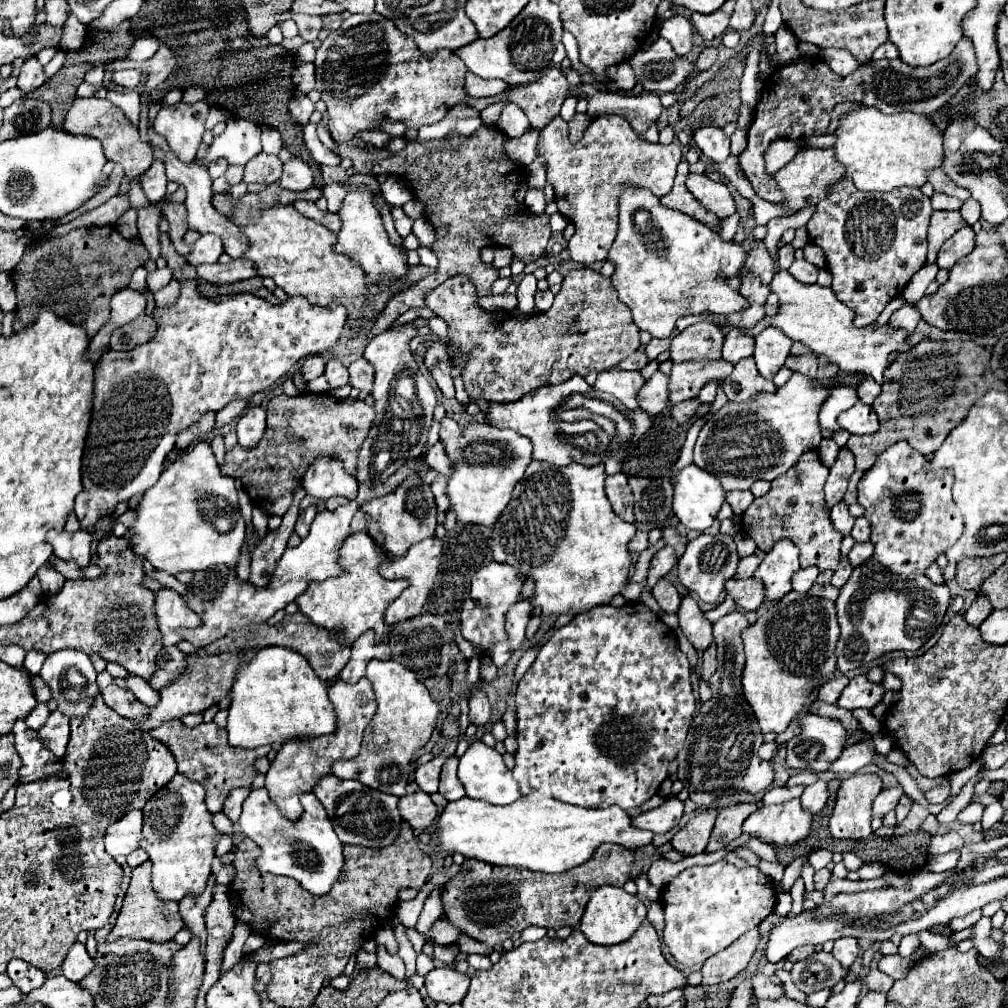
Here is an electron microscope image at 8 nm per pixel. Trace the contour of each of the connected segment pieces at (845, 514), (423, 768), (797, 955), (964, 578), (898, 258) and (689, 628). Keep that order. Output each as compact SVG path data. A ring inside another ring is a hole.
M841 501L841 503L837 503L837 507L831 509L831 521L833 521L833 527L835 527L839 533L849 535L851 529L853 529L855 517L851 517L847 503Z
M451 740L445 749L445 752L435 757L433 761L425 763L425 765L419 765L417 771L415 771L415 783L425 791L425 793L437 793L437 787L439 787L439 773L441 773L441 767L445 765L445 761L455 753L458 741Z
M804 945L801 947L797 947L790 953L790 955L787 957L787 960L792 963L795 963L802 959L805 959L814 952L815 952L815 947L813 945Z
M999 553L993 557L983 557L983 559L963 559L957 565L957 577L955 579L963 589L979 591L981 583L989 575L993 575L993 571L997 571L1005 563L1005 559L1007 559L1005 553Z
M835 183L829 195L817 203L813 217L807 223L807 233L811 243L819 245L827 257L827 269L833 275L833 293L841 303L851 307L857 317L855 325L865 327L875 323L887 303L899 297L909 283L909 279L925 265L927 253L927 227L933 207L931 199L925 197L919 189L901 187L891 193L865 193L857 191L853 183Z
M691 595L683 597L681 607L677 611L677 617L679 617L679 625L681 625L683 633L695 645L695 649L705 651L713 643L711 623L705 619L703 611L699 609L697 601Z

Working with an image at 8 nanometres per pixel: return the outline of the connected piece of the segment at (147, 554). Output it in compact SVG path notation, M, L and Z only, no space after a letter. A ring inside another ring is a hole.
M199 441L191 451L183 451L179 459L161 473L159 481L145 491L141 503L137 505L137 521L133 525L133 533L133 551L145 557L157 571L177 575L179 571L203 571L213 565L225 565L231 573L235 573L245 541L245 521L239 511L235 483L231 477L219 471L207 441Z

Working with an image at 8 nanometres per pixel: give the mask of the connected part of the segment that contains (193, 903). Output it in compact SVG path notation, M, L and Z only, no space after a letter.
M211 875L205 891L201 895L187 895L185 899L181 899L179 903L179 911L181 911L181 917L185 921L185 925L193 931L195 937L201 939L201 951L205 951L205 939L207 939L207 933L205 933L205 907L211 903L211 889L215 885L215 875Z

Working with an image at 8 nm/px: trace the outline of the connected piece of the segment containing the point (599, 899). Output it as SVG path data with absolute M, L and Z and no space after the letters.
M603 885L591 893L591 899L587 903L585 915L579 923L579 929L585 933L585 937L595 945L617 945L621 941L627 941L637 927L643 923L647 915L647 907L637 895L629 895L621 887Z

